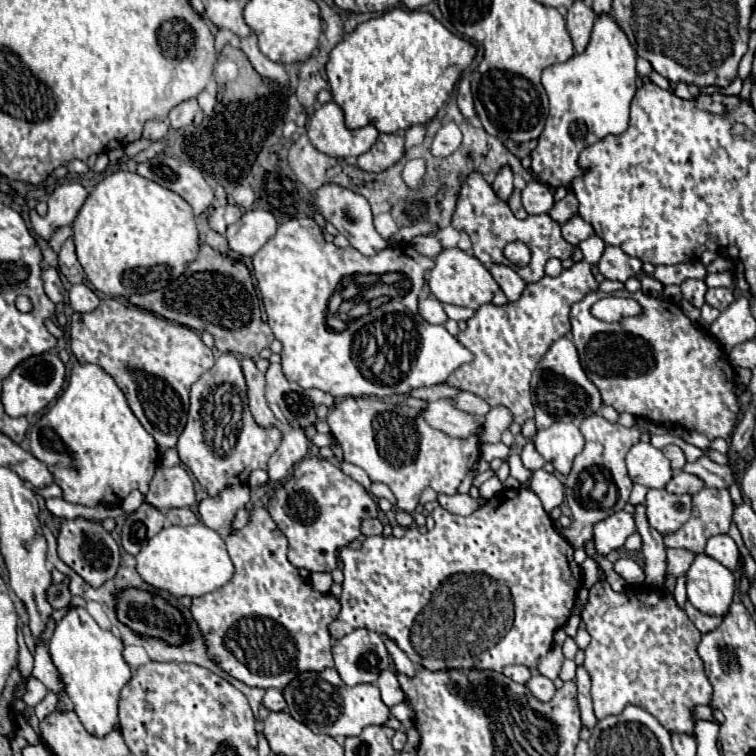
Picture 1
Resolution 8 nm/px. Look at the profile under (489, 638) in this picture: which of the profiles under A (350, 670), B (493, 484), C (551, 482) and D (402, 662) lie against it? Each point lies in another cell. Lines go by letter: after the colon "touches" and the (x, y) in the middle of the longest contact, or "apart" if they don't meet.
A: touches (358, 628)
B: touches (495, 494)
C: touches (539, 500)
D: touches (400, 649)

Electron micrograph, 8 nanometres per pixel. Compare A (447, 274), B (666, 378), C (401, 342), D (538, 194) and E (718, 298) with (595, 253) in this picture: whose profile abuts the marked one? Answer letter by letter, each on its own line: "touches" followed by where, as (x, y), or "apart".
A: touches (483, 304)
B: touches (573, 304)
C: touches (464, 362)
D: apart
E: apart

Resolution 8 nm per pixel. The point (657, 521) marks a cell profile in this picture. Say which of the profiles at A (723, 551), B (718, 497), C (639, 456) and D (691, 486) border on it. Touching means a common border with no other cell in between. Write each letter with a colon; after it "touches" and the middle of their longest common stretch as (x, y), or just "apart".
A: apart
B: touches (685, 521)
C: touches (656, 488)
D: touches (677, 494)

